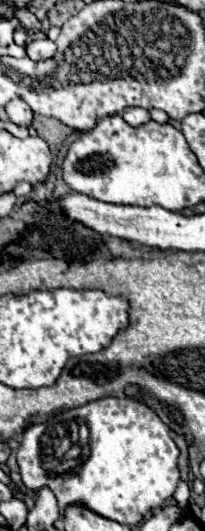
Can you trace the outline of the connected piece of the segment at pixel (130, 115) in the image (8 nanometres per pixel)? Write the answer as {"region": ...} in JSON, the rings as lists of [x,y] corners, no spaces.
{"region":[[[128,108],[128,110],[124,110],[122,118],[124,118],[130,126],[134,126],[134,128],[150,122],[150,114],[148,114],[144,108]]]}

